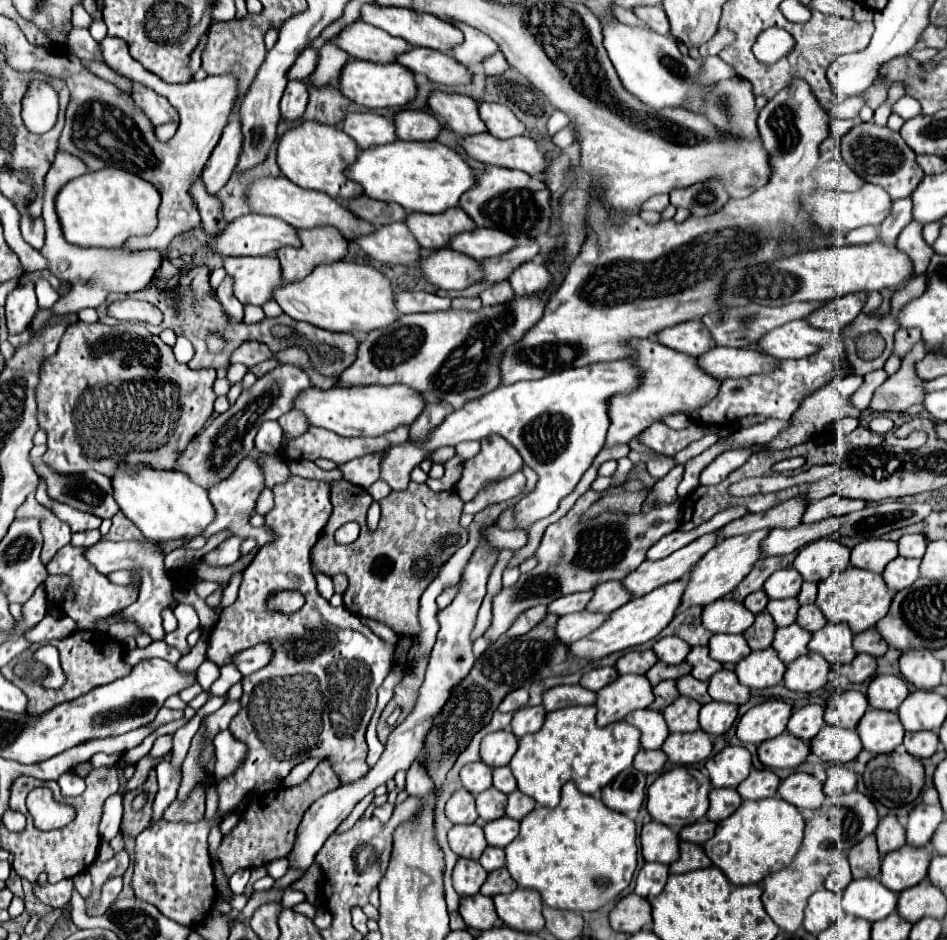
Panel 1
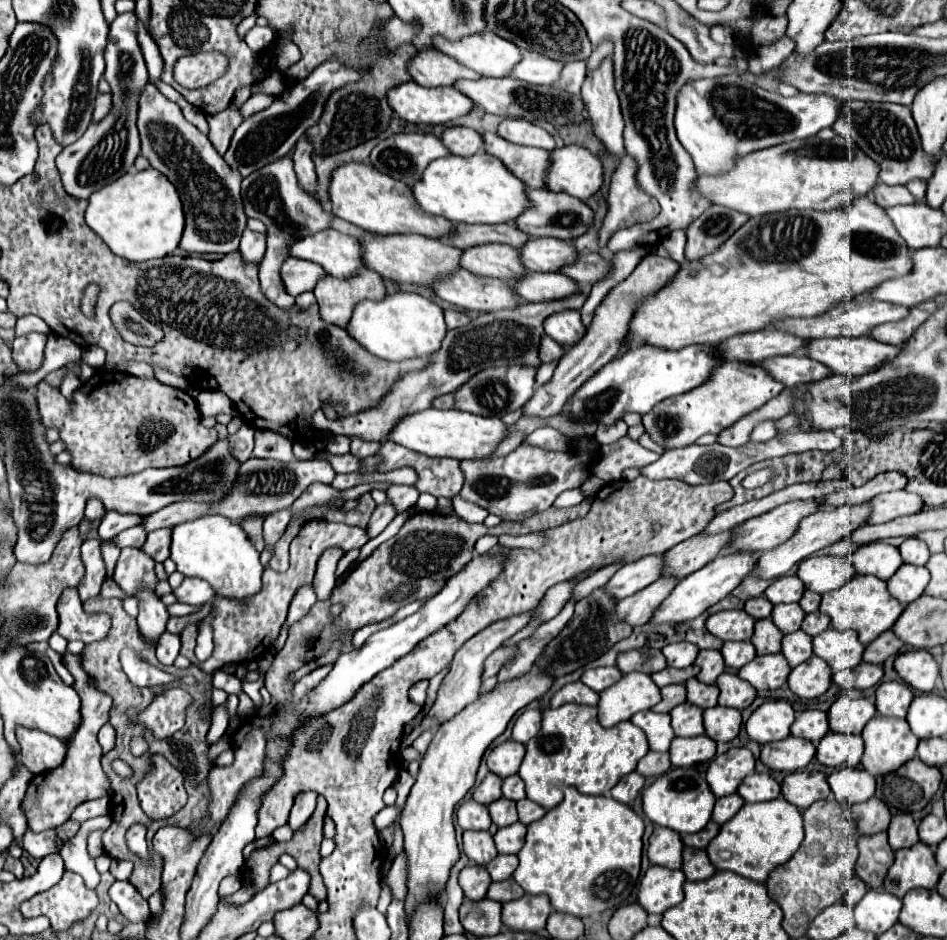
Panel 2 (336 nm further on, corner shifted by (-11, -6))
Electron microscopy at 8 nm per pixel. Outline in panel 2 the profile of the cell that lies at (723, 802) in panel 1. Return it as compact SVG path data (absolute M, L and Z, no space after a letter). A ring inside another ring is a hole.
M738 794L718 798L716 806L714 806L714 812L712 812L712 820L716 824L724 824L726 820L730 820L742 808L742 804L744 804L744 800Z

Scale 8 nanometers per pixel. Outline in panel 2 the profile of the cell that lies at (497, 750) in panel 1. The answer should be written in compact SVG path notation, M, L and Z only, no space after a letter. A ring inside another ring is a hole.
M506 740L504 744L496 746L490 752L490 756L488 756L486 762L488 762L490 772L494 772L500 778L506 778L508 774L516 774L518 772L524 754L526 754L524 746L520 746L514 740Z

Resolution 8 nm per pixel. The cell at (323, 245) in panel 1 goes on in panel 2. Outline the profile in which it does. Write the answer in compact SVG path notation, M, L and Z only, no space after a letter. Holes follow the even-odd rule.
M364 268L358 276L352 276L348 280L326 276L316 284L314 294L322 320L346 328L352 318L354 306L362 300L384 300L386 286L378 272Z

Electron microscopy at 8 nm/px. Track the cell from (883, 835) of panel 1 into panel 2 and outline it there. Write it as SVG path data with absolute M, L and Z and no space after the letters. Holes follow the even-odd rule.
M896 814L892 816L892 822L888 826L888 842L892 850L900 848L910 848L912 844L918 842L918 832L916 832L916 822L910 814Z

